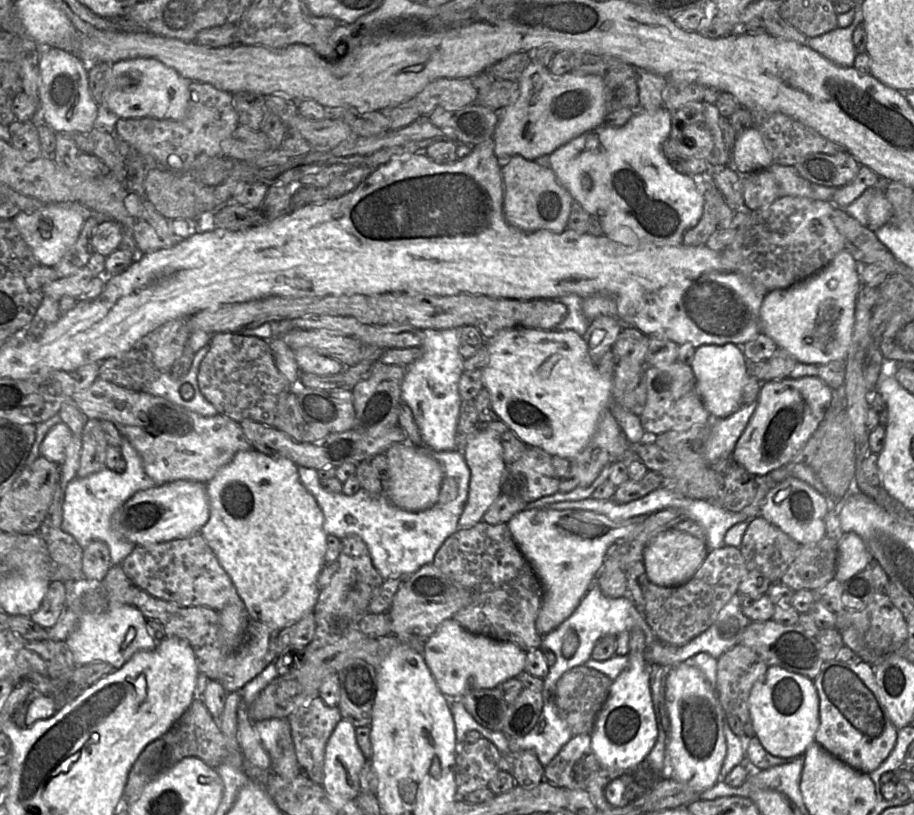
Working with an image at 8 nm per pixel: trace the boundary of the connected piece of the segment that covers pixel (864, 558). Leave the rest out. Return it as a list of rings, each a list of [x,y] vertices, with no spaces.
[[[844,532],[838,554],[835,579],[841,583],[866,569],[872,561],[864,540],[854,532]]]

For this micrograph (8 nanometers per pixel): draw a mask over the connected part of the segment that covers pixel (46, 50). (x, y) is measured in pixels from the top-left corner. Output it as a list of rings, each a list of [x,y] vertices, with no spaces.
[[[40,46],[38,96],[43,111],[43,120],[55,132],[88,133],[99,112],[88,84],[88,65],[75,54],[51,46]]]

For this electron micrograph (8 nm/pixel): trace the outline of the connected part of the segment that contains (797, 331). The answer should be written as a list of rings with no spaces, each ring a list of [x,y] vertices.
[[[842,250],[823,269],[783,289],[767,292],[760,307],[761,332],[799,362],[826,364],[846,359],[855,324],[855,306],[861,288],[860,264]]]

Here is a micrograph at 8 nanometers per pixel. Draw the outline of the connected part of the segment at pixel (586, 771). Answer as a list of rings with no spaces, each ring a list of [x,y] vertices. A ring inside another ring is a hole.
[[[573,735],[544,767],[544,780],[568,789],[585,790],[601,769],[591,748],[591,735]]]

